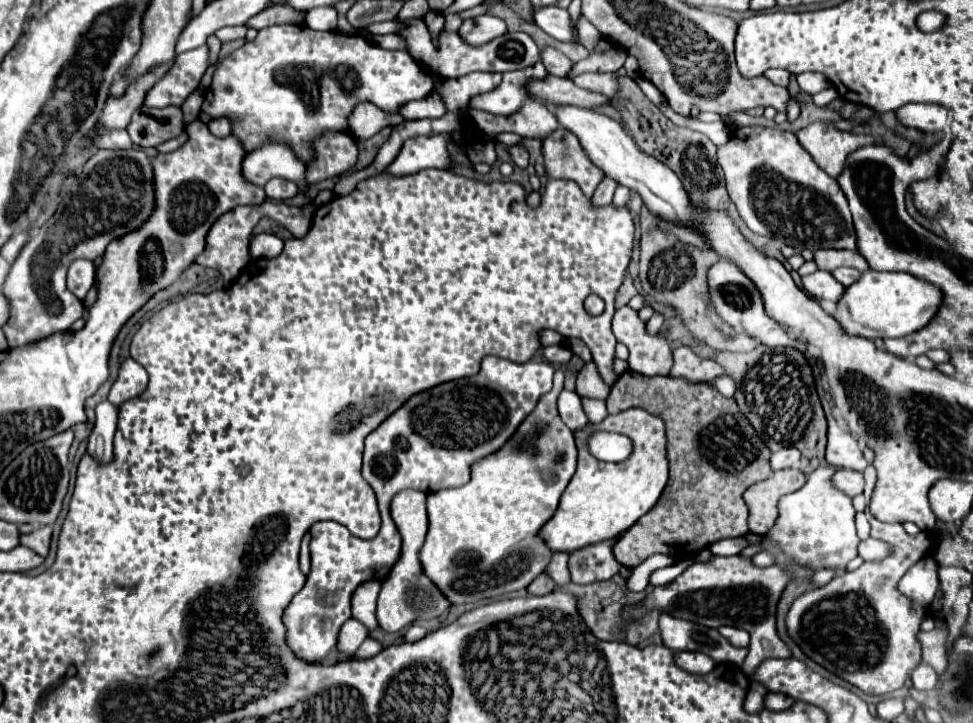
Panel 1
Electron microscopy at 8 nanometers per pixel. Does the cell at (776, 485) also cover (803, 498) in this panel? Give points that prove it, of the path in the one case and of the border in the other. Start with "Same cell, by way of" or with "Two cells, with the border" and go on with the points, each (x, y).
Two cells, with the border (763, 536), (769, 533), (769, 530), (777, 521), (778, 501), (784, 495), (798, 491), (800, 487), (804, 486), (806, 479)

